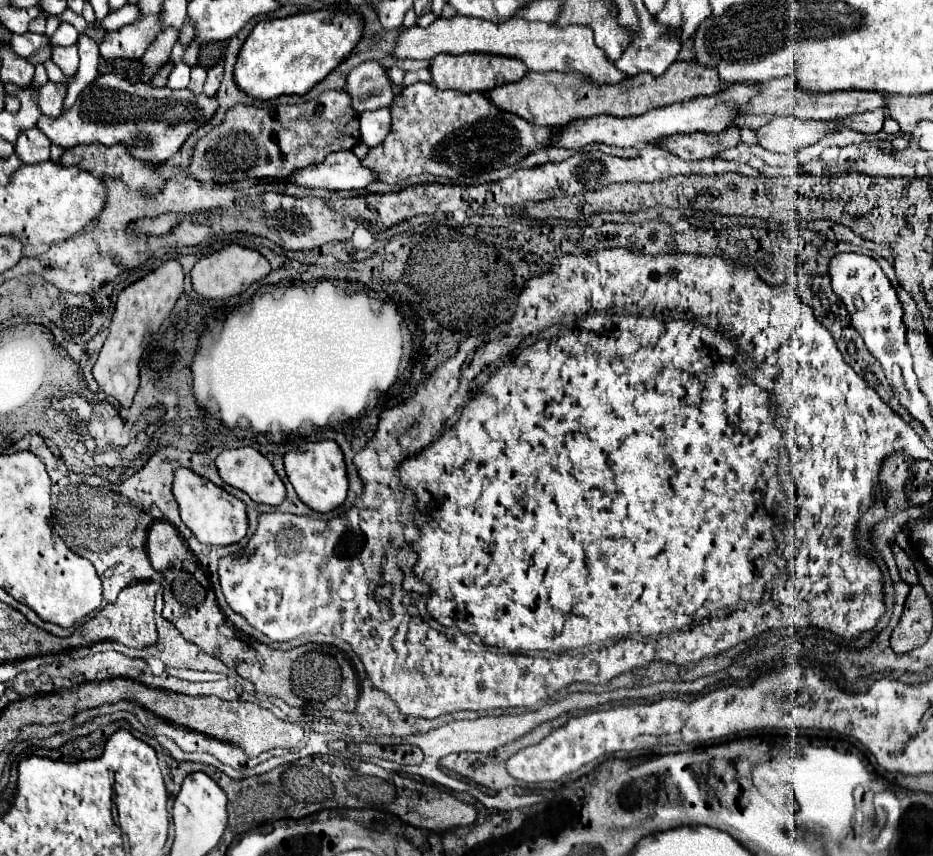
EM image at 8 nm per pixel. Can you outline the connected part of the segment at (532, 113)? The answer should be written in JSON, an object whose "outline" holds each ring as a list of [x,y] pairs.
{"outline":[[[674,62],[662,76],[638,74],[636,78],[626,78],[620,84],[612,86],[594,86],[588,84],[578,74],[570,72],[528,72],[522,80],[498,86],[488,92],[488,98],[506,112],[518,114],[524,120],[538,126],[564,126],[564,122],[574,122],[576,118],[590,116],[640,116],[652,108],[670,106],[698,96],[712,96],[722,90],[722,82],[712,68],[698,66],[696,62]]]}

